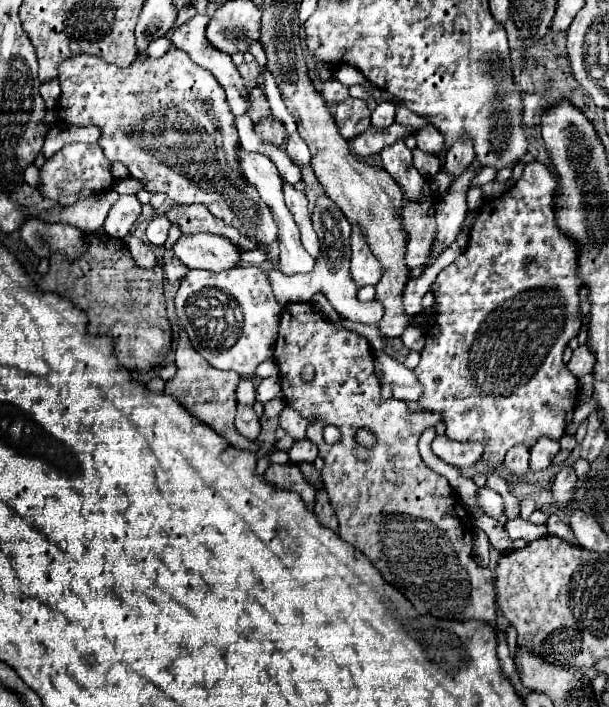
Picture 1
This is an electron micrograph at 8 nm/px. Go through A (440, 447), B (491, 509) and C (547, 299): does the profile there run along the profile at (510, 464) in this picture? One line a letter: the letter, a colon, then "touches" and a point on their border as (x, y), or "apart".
A: apart
B: apart
C: touches (509, 449)

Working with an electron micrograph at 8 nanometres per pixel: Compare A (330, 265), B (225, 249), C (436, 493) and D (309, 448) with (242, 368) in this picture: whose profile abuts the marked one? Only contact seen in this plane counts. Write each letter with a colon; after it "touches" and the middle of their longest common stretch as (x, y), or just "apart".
A: touches (272, 290)
B: touches (212, 270)
C: touches (277, 333)
D: apart

